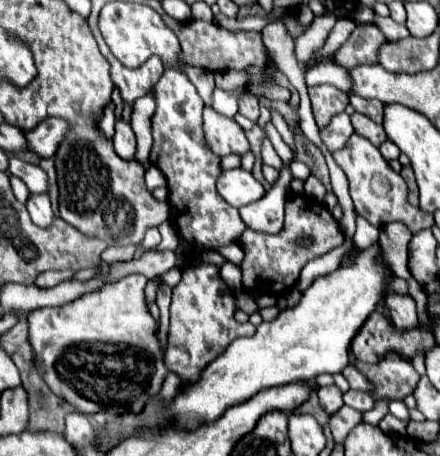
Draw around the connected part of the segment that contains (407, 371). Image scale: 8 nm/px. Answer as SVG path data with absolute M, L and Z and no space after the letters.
M388 352L380 362L366 364L356 362L358 372L362 372L372 384L374 400L404 400L414 392L420 376L412 366L412 360Z

